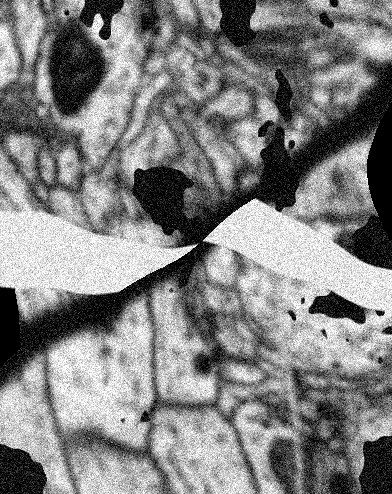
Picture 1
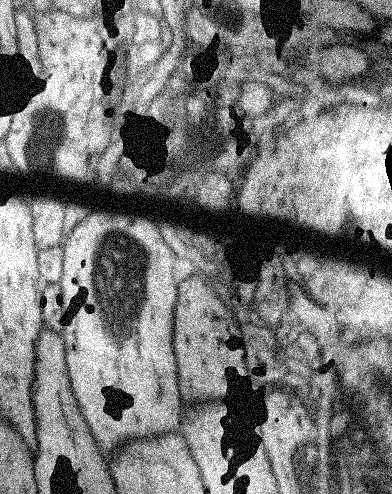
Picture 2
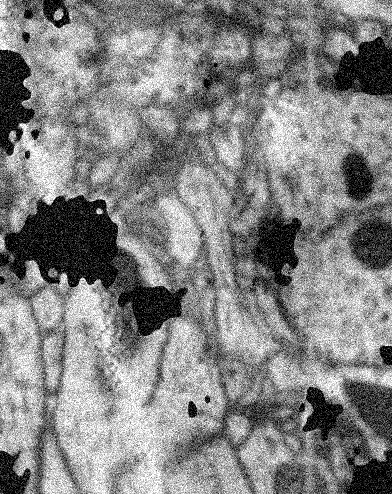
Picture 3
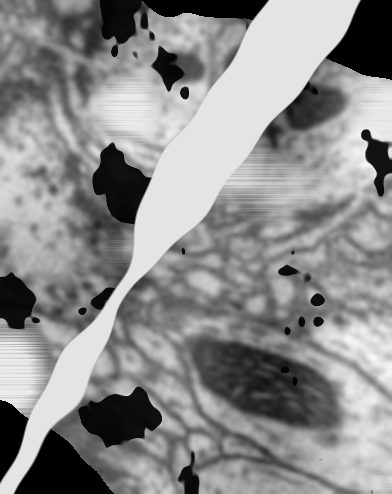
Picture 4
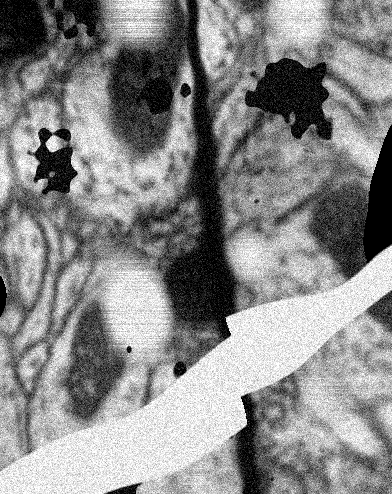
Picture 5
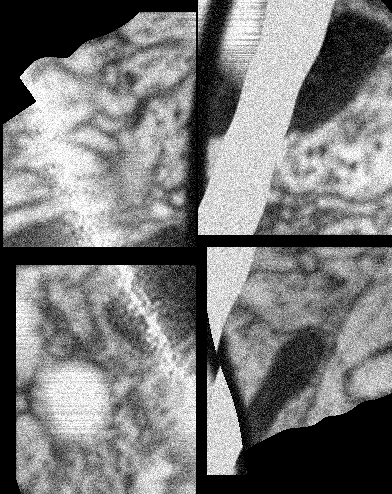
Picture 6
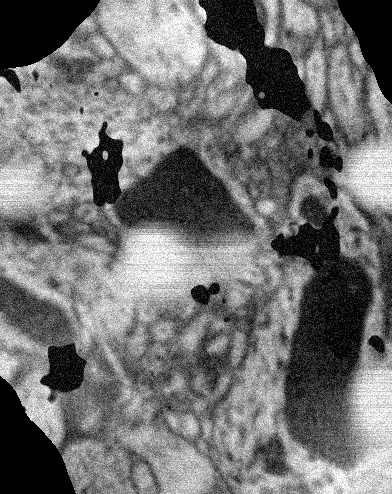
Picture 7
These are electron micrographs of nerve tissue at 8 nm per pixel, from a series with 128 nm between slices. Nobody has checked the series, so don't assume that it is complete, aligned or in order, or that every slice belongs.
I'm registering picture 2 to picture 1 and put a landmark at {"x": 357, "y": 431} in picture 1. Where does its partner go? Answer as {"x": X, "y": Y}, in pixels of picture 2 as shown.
{"x": 390, "y": 405}

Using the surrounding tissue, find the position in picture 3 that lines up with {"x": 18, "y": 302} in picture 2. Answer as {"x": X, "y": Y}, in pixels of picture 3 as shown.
{"x": 23, "y": 346}

